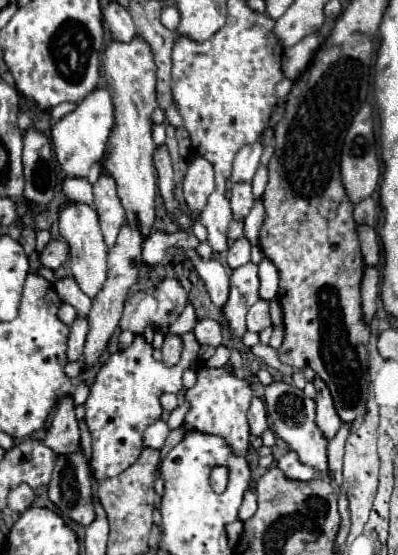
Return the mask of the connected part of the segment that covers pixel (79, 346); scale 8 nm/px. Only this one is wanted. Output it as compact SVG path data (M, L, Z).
M78 316L72 326L70 326L70 336L68 336L68 360L82 360L84 344L86 344L86 334L88 334L88 320Z

